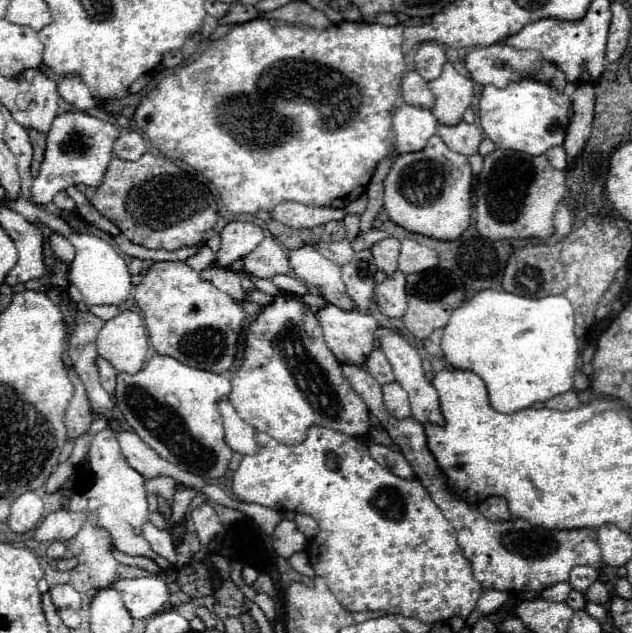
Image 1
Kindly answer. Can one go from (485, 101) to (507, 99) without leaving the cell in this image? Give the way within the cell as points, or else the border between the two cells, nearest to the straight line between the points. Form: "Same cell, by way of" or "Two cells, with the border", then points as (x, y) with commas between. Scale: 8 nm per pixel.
Same cell, by way of (496, 98)

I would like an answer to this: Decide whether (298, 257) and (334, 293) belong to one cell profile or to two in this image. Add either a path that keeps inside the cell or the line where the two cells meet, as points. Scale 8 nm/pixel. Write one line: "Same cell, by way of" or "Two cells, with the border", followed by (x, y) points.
Same cell, by way of (320, 274)

